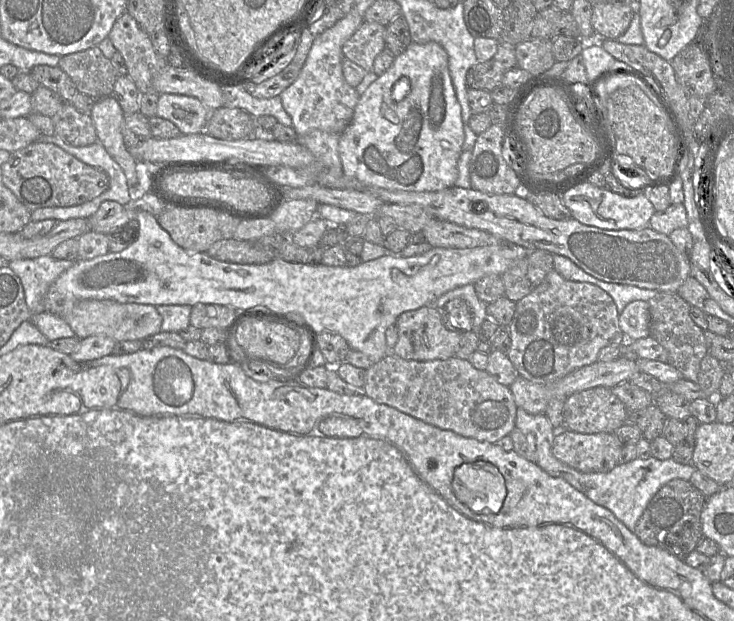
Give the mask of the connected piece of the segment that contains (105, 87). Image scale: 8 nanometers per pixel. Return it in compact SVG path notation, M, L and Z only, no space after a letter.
M98 46L61 56L58 66L70 76L79 92L95 100L112 95L119 76L111 59Z

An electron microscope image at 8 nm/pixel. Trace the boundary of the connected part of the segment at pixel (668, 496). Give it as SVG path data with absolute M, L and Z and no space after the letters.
M678 478L670 480L648 502L633 532L644 544L660 547L682 560L706 538L701 524L706 500L707 497L690 481Z

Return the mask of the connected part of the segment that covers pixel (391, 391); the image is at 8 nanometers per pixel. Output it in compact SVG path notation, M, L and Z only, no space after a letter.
M389 353L366 370L363 395L377 404L389 406L440 429L489 443L510 434L515 427L518 408L507 386L497 382L486 370L478 370L468 360L455 356L447 360L415 361Z

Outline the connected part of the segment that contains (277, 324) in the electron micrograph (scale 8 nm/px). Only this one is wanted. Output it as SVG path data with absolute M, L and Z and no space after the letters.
M252 315L245 316L236 320L231 332L236 342L255 365L285 365L295 353L299 352L302 343L304 345L313 344L312 332L291 319L268 320Z

